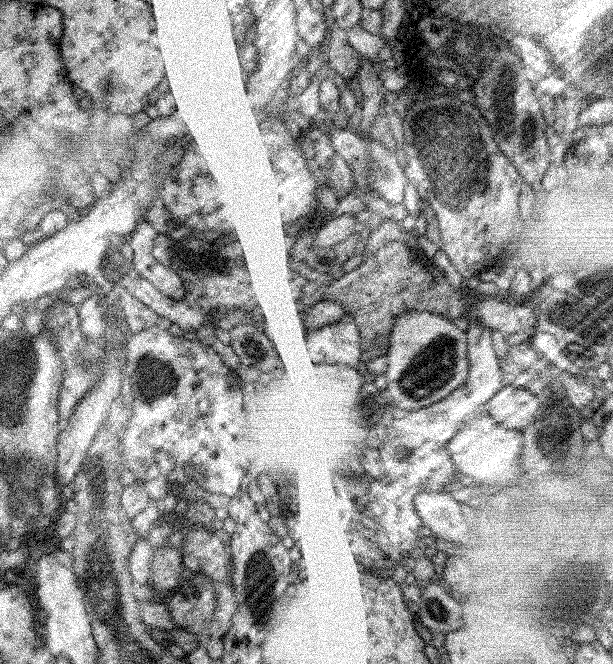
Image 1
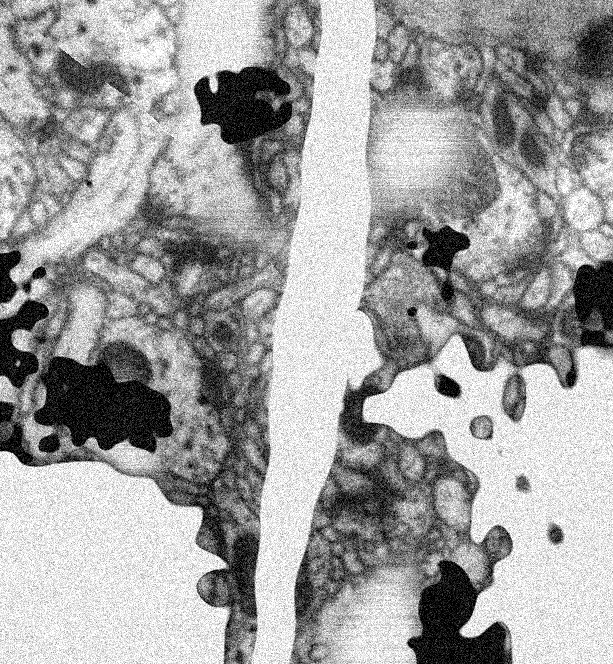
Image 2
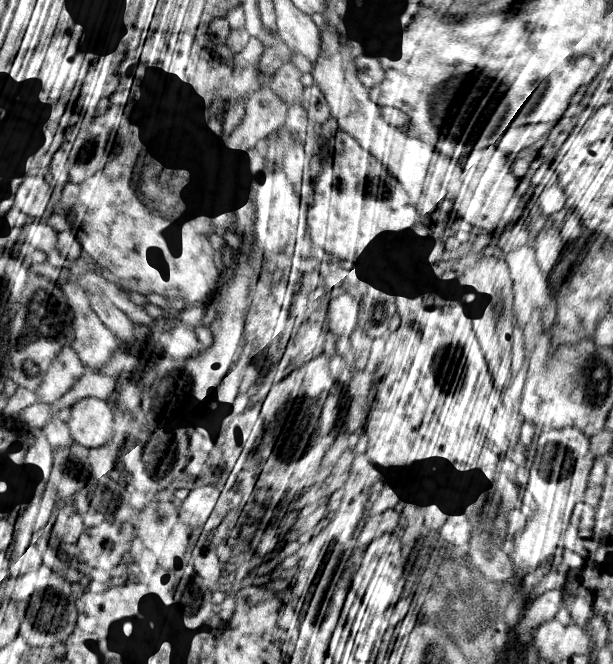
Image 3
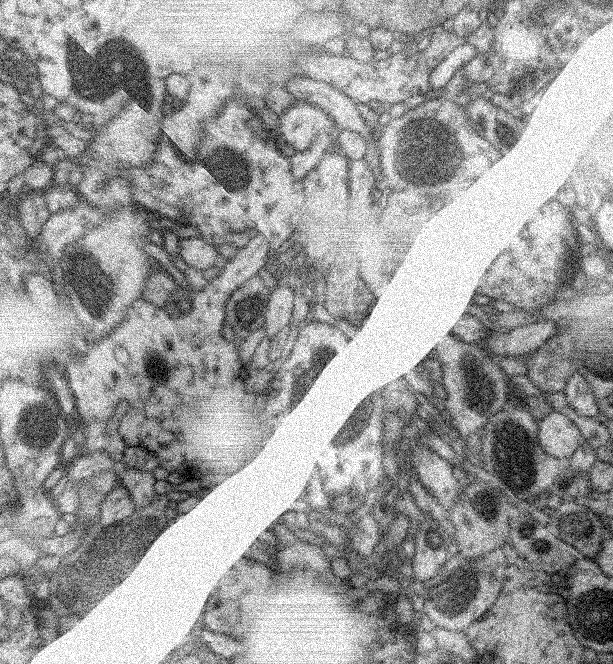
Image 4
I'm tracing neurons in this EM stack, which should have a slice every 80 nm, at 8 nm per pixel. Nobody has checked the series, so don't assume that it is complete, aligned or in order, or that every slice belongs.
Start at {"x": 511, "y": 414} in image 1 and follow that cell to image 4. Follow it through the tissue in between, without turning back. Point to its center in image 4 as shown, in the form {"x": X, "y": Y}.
{"x": 558, "y": 437}

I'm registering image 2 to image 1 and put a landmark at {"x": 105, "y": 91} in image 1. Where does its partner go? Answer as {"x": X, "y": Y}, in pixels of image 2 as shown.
{"x": 78, "y": 74}

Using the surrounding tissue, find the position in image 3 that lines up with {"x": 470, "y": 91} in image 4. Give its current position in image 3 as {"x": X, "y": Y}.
{"x": 120, "y": 108}

